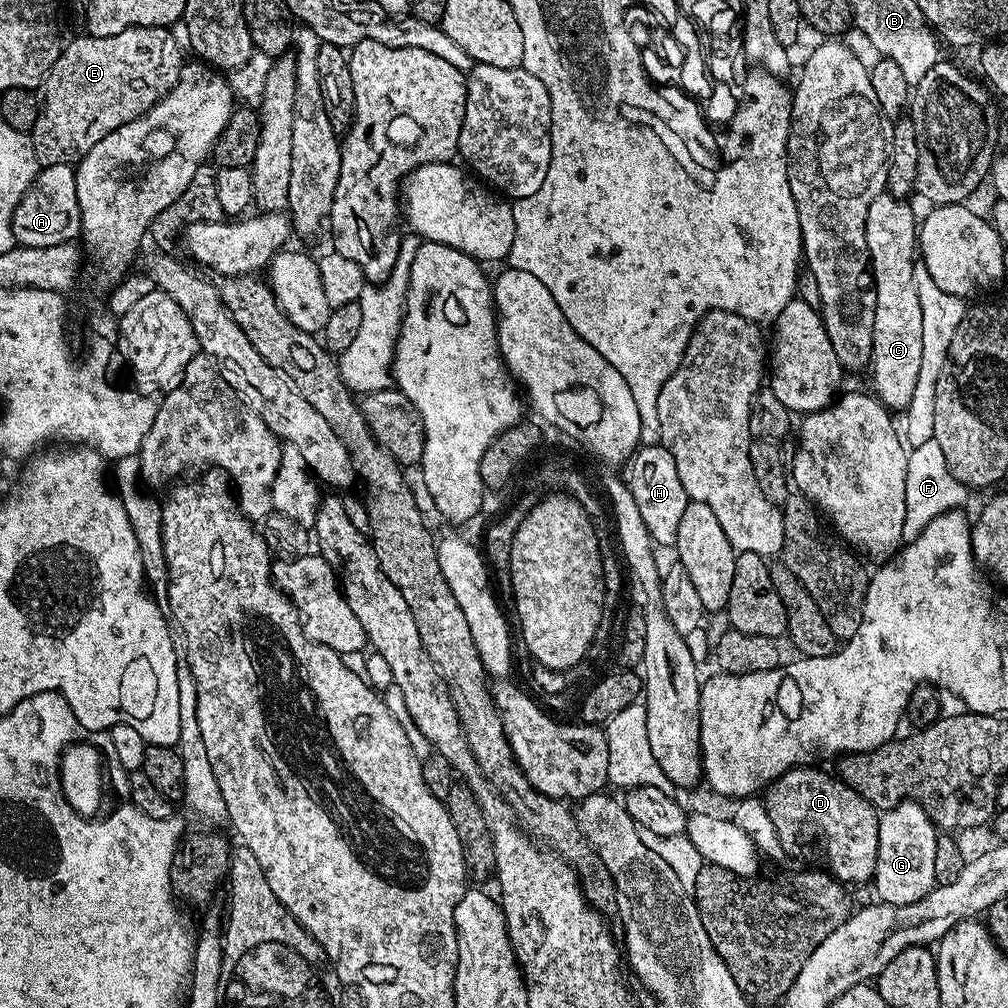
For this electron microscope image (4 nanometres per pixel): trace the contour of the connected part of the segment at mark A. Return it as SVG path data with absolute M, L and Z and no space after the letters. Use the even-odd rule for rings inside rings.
M71 164L41 167L36 181L25 192L12 212L12 239L21 248L58 246L75 241L80 235L80 207L76 193L76 170Z

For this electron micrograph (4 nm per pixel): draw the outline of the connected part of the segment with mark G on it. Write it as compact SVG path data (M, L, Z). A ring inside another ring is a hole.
M902 800L879 813L878 854L874 885L885 904L913 904L936 887L934 846L938 829L914 800Z

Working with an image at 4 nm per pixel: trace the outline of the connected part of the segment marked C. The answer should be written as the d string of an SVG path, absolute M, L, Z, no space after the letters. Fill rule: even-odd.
M881 194L878 198L874 198L874 202L870 202L870 210L866 214L866 250L876 294L870 373L872 372L872 384L876 387L874 389L876 398L889 410L907 408L913 397L914 386L918 383L918 372L922 369L922 307L914 278L914 264L918 260L918 216L912 213L908 203L907 199L899 196Z

